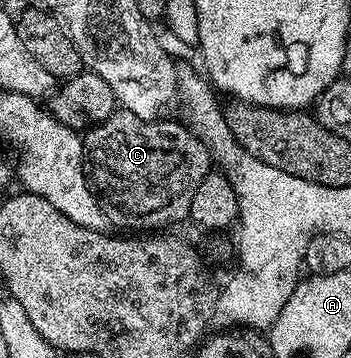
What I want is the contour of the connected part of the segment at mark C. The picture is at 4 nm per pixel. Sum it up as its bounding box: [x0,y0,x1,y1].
[84,108,211,232]

